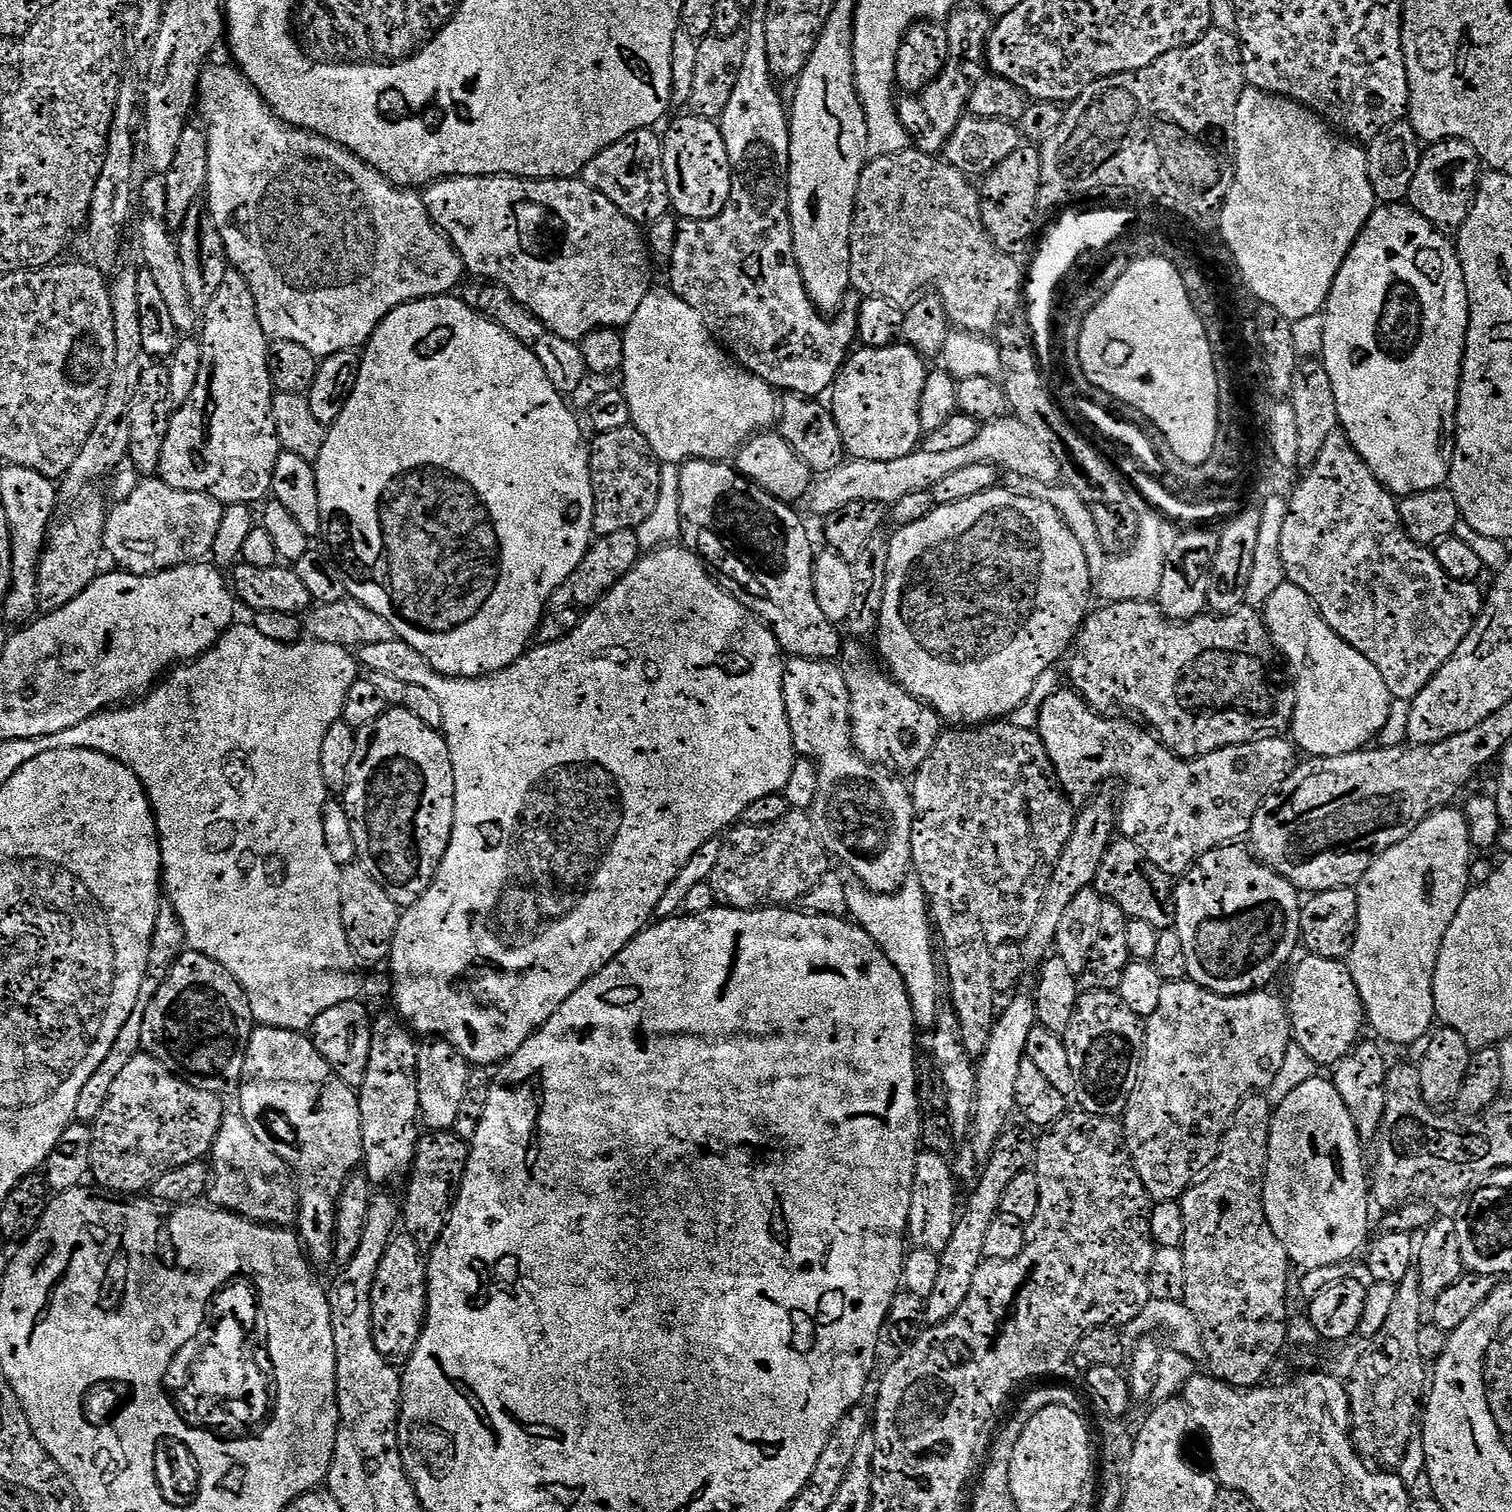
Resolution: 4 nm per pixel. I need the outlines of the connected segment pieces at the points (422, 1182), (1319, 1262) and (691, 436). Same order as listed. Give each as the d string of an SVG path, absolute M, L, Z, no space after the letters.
M429 1131L421 1135L420 1144L416 1148L416 1157L412 1163L412 1174L406 1181L408 1193L402 1196L402 1228L407 1236L414 1238L424 1253L431 1253L436 1244L442 1238L442 1234L449 1231L448 1216L453 1215L456 1197L460 1191L460 1183L466 1174L466 1162L468 1161L469 1141L460 1136L455 1136L455 1131L447 1132Z
M1318 1074L1314 1078L1310 1078L1310 1082L1302 1082L1302 1086L1298 1086L1298 1090L1288 1094L1281 1104L1275 1105L1272 1114L1272 1129L1270 1130L1270 1146L1268 1147L1268 1168L1264 1171L1264 1209L1266 1210L1266 1218L1278 1238L1278 1242L1282 1242L1289 1261L1295 1267L1297 1264L1300 1270L1334 1266L1351 1261L1353 1259L1351 1256L1356 1256L1359 1252L1361 1255L1362 1249L1369 1243L1370 1176L1366 1168L1364 1172L1364 1150L1366 1150L1365 1145L1360 1141L1358 1130L1354 1126L1353 1119L1350 1118L1350 1111L1342 1102L1342 1096L1338 1094L1338 1090L1331 1079L1323 1080L1323 1075Z
M653 286L646 298L642 298L642 306L638 306L623 334L622 391L630 406L632 424L650 442L657 460L677 466L686 460L724 462L735 457L751 436L777 423L777 389L737 363L704 325L698 310L677 296L671 287Z

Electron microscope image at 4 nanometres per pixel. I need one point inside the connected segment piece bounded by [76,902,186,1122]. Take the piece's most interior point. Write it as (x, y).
(168, 944)

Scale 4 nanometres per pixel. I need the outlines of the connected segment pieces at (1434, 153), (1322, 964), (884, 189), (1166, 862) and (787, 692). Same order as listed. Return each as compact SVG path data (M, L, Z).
M1439 140L1436 144L1428 144L1420 153L1418 170L1414 173L1414 182L1410 182L1410 194L1407 205L1413 208L1430 226L1437 228L1443 236L1452 238L1459 232L1460 227L1466 222L1472 202L1476 199L1476 189L1482 175L1482 161L1480 155L1465 140Z
M1311 954L1305 957L1296 969L1291 969L1292 997L1286 1000L1292 1018L1292 1038L1317 1066L1335 1066L1361 1043L1360 1031L1366 1028L1364 1003L1345 961Z
M909 147L902 153L886 154L884 157L869 159L865 163L860 175L860 181L858 182L856 209L854 210L852 229L850 230L850 278L852 279L852 288L855 291L860 291L859 295L861 297L877 296L878 298L886 298L890 302L904 306L917 294L931 289L928 288L931 284L937 284L940 287L938 295L941 302L944 303L948 319L959 331L975 334L990 334L988 332L992 331L995 333L1001 327L1001 325L999 326L1000 319L1003 316L1010 315L1019 304L1021 307L1022 268L1020 272L1020 263L1021 261L1017 257L1003 252L985 230L984 223L980 217L980 193L977 185L968 176L945 163L943 159L936 156L927 156L924 152L917 152L915 148Z
M1075 690L1067 691L1056 692L1053 696L1046 697L1044 705L1040 708L1040 717L1037 718L1036 724L1034 723L1035 731L1040 733L1042 742L1046 746L1046 754L1052 759L1052 768L1056 772L1056 783L1060 785L1064 795L1072 801L1073 805L1084 806L1095 797L1092 795L1095 794L1096 787L1099 784L1106 783L1108 779L1121 780L1128 787L1128 793L1125 794L1120 808L1118 804L1118 828L1122 833L1123 839L1132 840L1134 846L1138 846L1142 850L1142 854L1146 854L1146 858L1150 858L1150 862L1154 862L1154 866L1158 866L1158 870L1162 870L1167 876L1173 878L1179 878L1185 872L1191 870L1195 866L1196 860L1202 858L1202 854L1206 854L1215 848L1220 848L1223 844L1235 844L1243 841L1252 831L1252 819L1254 818L1254 814L1258 814L1260 803L1267 796L1271 796L1280 787L1282 782L1286 782L1286 778L1296 769L1298 763L1298 749L1295 743L1283 735L1263 736L1261 740L1255 740L1249 744L1235 744L1229 748L1220 748L1217 752L1207 752L1206 755L1197 756L1194 760L1181 760L1165 744L1160 743L1159 739L1147 727L1141 726L1139 723L1136 723L1137 725L1131 724L1128 721L1131 719L1128 718L1120 718L1124 720L1112 720L1116 718L1097 712Z
M831 660L787 661L784 670L784 697L786 714L792 731L792 741L803 759L816 765L818 790L810 815L818 830L818 838L824 843L829 857L841 860L855 879L872 892L896 892L908 880L912 867L912 821L916 819L912 805L912 790L891 771L871 764L856 751L852 742L850 718L850 694L839 663Z

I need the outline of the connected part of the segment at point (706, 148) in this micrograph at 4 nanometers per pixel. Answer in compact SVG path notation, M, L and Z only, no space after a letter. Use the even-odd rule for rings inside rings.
M684 114L669 126L662 139L671 211L685 220L709 220L722 214L732 189L732 167L726 154L726 142L722 142L719 123Z

